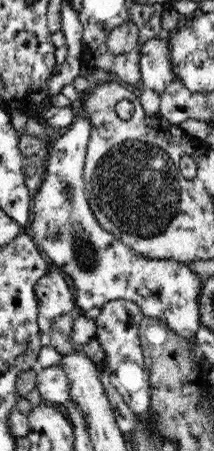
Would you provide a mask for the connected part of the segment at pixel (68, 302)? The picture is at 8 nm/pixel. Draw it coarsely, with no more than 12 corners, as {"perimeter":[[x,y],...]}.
{"perimeter":[[55,268],[40,279],[37,324],[48,342],[54,319],[75,301]]}

